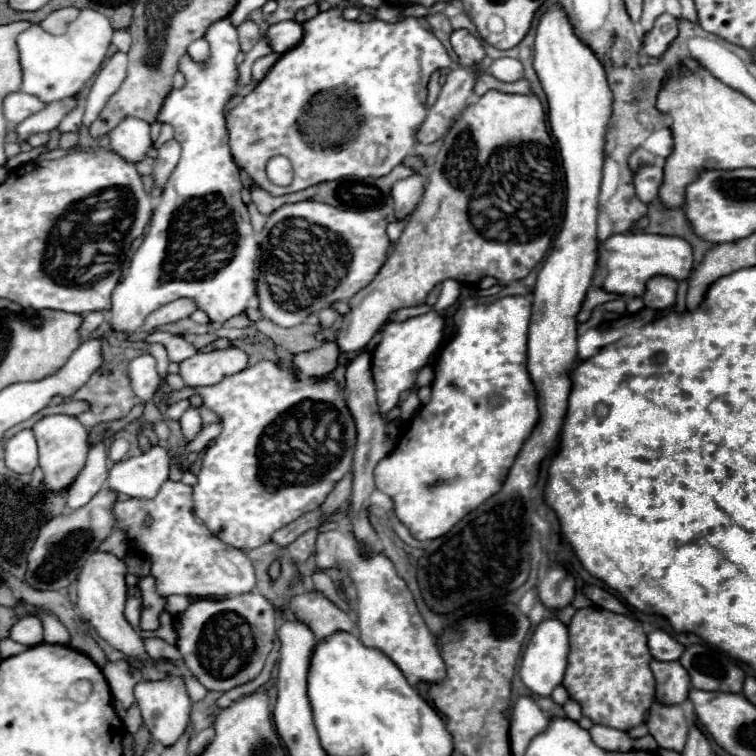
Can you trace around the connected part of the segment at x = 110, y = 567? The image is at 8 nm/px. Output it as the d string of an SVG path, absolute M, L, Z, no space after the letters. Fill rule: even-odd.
M92 553L86 561L84 567L78 575L78 613L84 621L88 621L96 633L108 641L114 649L122 651L128 659L146 663L150 657L144 649L144 639L132 629L132 625L124 619L124 601L126 601L126 563L116 559L110 553Z

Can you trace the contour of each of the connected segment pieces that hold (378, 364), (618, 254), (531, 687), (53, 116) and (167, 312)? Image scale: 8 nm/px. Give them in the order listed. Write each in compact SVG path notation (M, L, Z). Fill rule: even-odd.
M434 311L420 317L412 317L404 323L390 321L384 327L382 331L384 339L372 353L372 373L374 373L378 409L382 419L386 419L388 413L396 407L396 403L400 403L400 395L414 387L418 371L428 363L430 355L436 351L436 347L442 341L442 329L444 329L444 319Z
M618 233L608 237L598 247L598 263L606 269L606 277L602 279L602 289L608 293L640 297L644 293L644 285L654 275L668 275L676 281L686 279L692 271L692 247L682 237L654 235L654 233Z
M548 619L542 621L538 625L538 629L534 631L524 657L522 657L522 665L520 665L520 679L522 683L528 687L528 691L532 695L540 695L540 697L550 697L552 691L562 683L564 673L566 673L566 663L568 663L569 638L566 625L562 625L558 619Z
M68 97L64 101L54 101L54 103L48 103L46 109L42 109L40 113L34 113L32 117L24 119L22 123L14 125L14 133L18 135L20 141L26 141L30 139L32 135L36 133L42 133L42 131L52 131L60 125L62 117L72 109L76 107L76 99L74 97Z
M176 299L168 305L162 305L160 309L156 309L154 313L150 313L144 321L144 331L152 331L156 327L162 327L166 323L174 323L174 321L180 321L184 317L190 317L192 313L196 311L196 305L194 301L188 301L188 299Z

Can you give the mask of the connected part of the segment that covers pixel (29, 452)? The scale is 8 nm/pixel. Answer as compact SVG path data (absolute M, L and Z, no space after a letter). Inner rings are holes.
M24 429L6 441L4 463L10 471L14 471L18 475L32 473L36 469L36 461L38 461L36 439L30 429Z

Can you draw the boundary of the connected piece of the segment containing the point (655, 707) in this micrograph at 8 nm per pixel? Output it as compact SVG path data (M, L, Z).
M652 703L650 717L648 717L646 725L660 749L670 749L676 753L684 751L692 723L686 719L680 705L666 707L660 703Z

